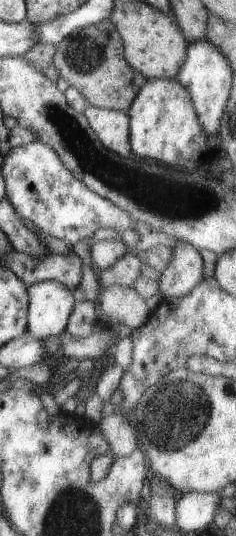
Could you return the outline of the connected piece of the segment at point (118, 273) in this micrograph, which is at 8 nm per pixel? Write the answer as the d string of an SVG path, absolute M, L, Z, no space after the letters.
M135 251L127 253L114 266L102 271L99 283L104 287L132 287L132 284L141 276L142 263Z

